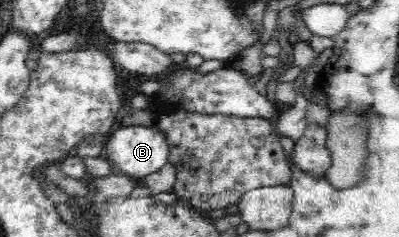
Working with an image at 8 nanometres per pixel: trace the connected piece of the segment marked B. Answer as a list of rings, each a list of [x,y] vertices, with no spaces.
[[[121,126],[110,135],[103,156],[109,160],[117,173],[127,175],[131,179],[146,177],[160,171],[168,163],[169,145],[162,131],[156,127]]]

